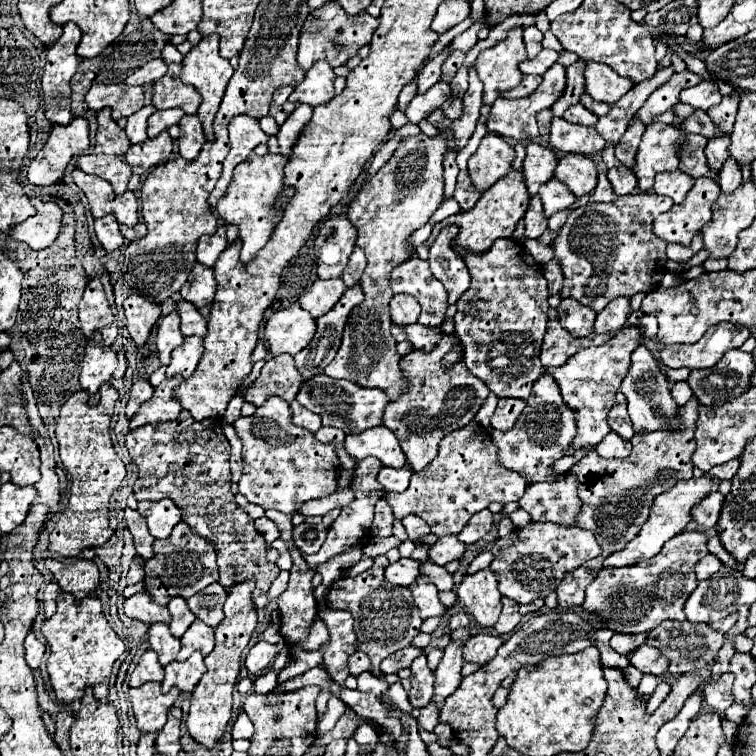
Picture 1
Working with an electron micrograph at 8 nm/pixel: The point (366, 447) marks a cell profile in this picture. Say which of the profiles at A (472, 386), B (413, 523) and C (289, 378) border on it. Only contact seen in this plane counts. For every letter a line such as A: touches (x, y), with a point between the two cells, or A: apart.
A: touches (398, 442)
B: apart
C: apart

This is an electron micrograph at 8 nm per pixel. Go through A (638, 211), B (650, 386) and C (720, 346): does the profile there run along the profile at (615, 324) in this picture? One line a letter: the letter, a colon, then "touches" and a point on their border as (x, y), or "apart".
A: touches (611, 301)
B: apart
C: apart

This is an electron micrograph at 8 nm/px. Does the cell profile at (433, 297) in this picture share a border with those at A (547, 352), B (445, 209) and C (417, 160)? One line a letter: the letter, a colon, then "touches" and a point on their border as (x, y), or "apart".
A: apart
B: apart
C: touches (393, 269)

